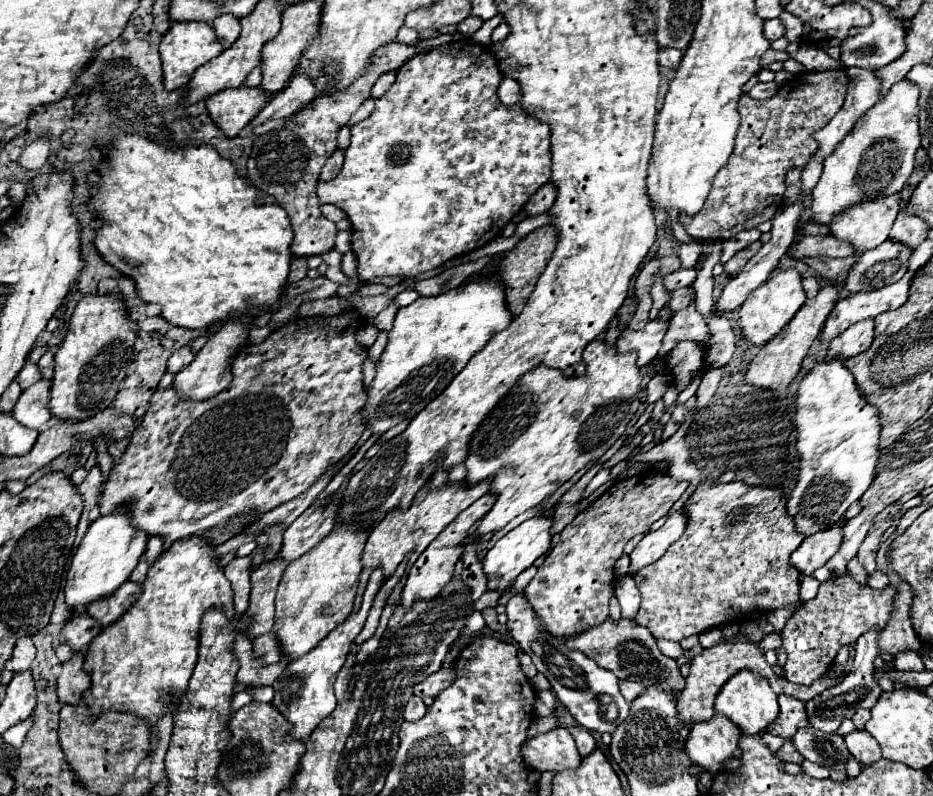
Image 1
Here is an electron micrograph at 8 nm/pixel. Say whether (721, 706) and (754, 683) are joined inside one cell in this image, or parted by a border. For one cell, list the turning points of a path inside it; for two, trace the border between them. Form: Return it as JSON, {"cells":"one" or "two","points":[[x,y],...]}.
{"cells":"one","points":[[741,702]]}

